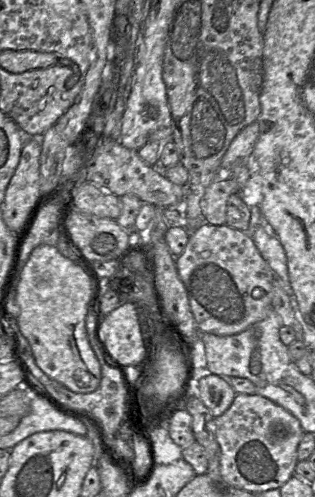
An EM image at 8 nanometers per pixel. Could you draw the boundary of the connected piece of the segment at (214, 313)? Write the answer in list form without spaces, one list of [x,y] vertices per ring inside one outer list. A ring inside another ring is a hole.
[[[204,224],[191,233],[175,264],[201,333],[235,335],[264,320],[273,310],[271,300],[275,273],[253,240],[242,231],[228,225]]]

